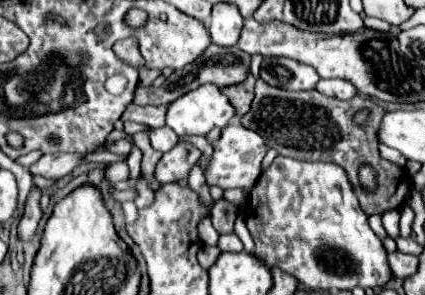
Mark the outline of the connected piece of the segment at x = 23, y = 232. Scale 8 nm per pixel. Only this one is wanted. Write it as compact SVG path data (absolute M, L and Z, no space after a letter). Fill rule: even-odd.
M32 188L28 192L28 198L26 198L26 212L24 212L24 218L18 226L18 236L20 240L30 240L38 228L38 222L42 218L42 210L40 210L40 188Z

